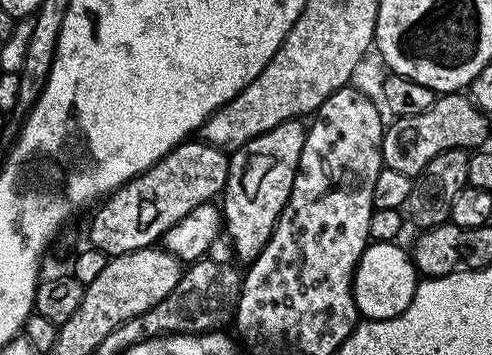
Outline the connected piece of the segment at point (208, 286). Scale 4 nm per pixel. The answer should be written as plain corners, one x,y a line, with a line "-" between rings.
212,257
196,260
181,274
178,285
165,299
143,316
142,324
149,336
168,337
171,331
197,331
203,333
223,328
224,322
233,318
236,300
240,298
241,272
227,267
224,263
215,263

